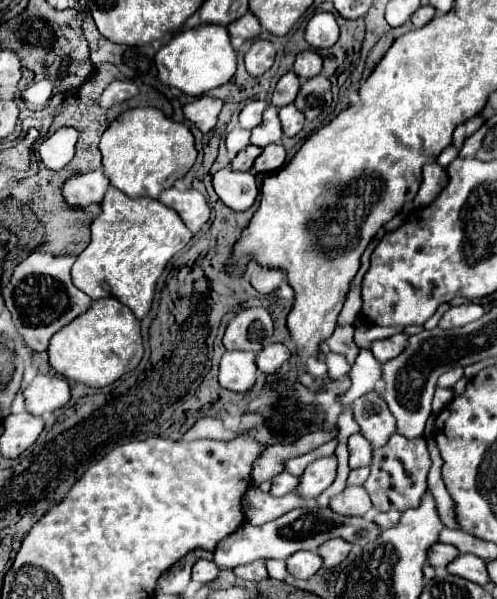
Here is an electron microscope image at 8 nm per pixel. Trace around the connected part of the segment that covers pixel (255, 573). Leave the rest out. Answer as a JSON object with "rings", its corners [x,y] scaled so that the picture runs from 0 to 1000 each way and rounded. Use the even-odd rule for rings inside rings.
{"rings":[[[521,935],[521,938],[505,938],[505,942],[493,942],[493,945],[477,945],[469,948],[469,958],[477,965],[489,965],[489,968],[533,968],[537,965],[537,948],[533,948],[533,935]]]}

